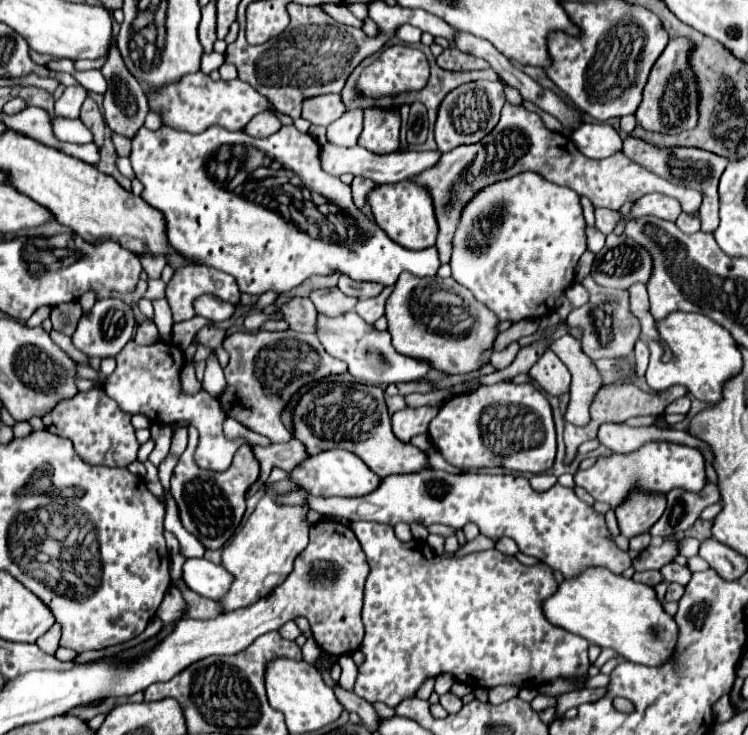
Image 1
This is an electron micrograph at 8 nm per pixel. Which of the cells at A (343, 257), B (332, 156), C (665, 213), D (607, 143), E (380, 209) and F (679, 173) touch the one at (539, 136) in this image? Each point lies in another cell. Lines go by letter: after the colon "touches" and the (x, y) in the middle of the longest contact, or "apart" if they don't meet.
A: touches (438, 254)
B: touches (427, 168)
C: touches (665, 195)
D: touches (586, 155)
E: touches (432, 206)
F: touches (664, 177)

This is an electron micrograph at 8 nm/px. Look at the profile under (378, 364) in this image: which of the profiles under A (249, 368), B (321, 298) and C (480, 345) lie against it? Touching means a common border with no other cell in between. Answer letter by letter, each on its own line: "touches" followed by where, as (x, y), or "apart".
A: touches (329, 352)
B: touches (336, 315)
C: touches (407, 355)

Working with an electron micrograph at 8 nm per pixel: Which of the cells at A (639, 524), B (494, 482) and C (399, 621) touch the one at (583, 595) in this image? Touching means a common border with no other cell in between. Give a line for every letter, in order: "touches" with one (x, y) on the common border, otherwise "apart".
A: apart
B: touches (596, 566)
C: touches (558, 625)

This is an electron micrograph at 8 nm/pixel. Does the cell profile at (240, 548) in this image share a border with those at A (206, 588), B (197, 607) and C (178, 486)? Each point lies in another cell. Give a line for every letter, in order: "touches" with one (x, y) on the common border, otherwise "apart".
A: touches (230, 580)
B: touches (219, 606)
C: touches (230, 538)

